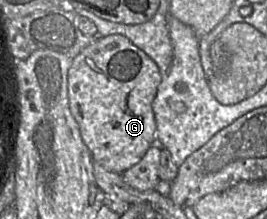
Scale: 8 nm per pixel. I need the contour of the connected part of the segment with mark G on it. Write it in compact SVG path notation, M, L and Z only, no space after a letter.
M123 35L96 37L72 59L67 75L69 109L93 163L122 174L156 144L152 103L160 82L157 64Z

